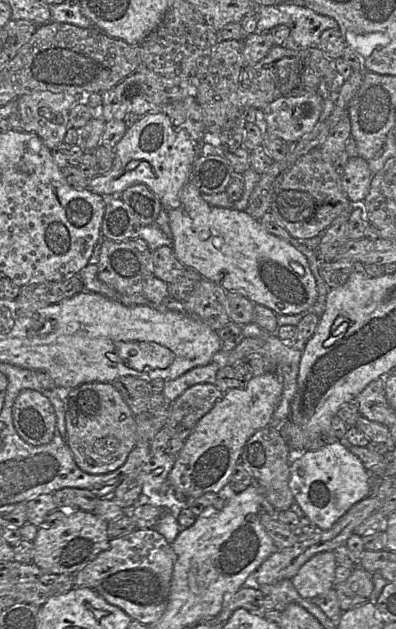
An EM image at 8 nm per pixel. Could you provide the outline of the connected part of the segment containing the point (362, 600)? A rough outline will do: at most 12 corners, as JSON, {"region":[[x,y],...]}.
{"region":[[353,569],[334,586],[342,612],[370,602],[372,573]]}

